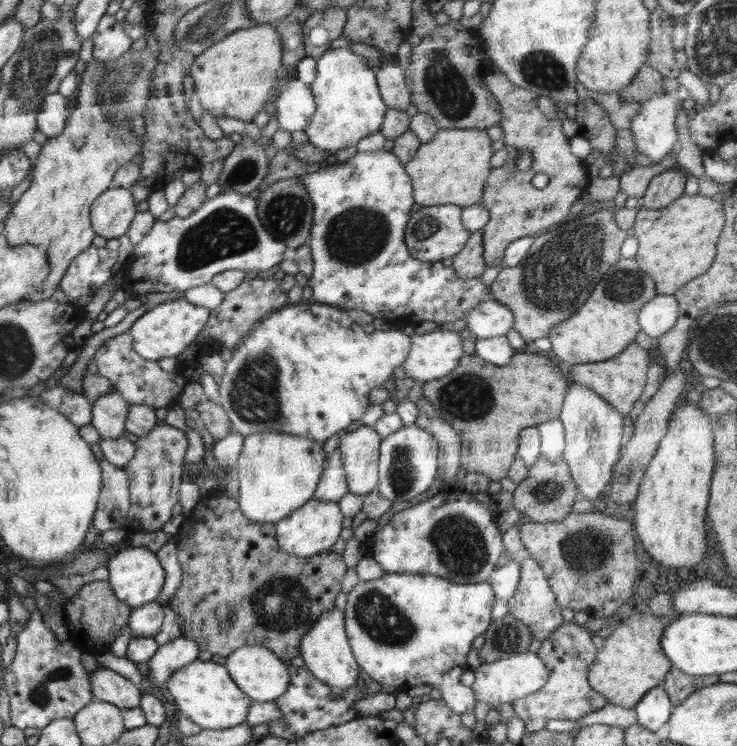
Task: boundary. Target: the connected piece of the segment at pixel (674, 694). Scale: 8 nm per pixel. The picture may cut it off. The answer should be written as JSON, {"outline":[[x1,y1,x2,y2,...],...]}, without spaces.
{"outline":[[674,666,667,672,666,678,662,682,672,706,678,706,683,700,686,700,692,692,712,686,710,676,688,676,679,668]]}

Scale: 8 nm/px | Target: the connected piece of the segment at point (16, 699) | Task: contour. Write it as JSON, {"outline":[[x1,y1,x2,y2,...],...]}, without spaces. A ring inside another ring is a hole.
{"outline":[[33,611,24,629,17,634,17,648,12,664,2,669,2,686,10,700,12,726,44,729,48,724,73,718,94,700,91,680,80,662,80,650,74,641,62,641,42,624,40,612]]}

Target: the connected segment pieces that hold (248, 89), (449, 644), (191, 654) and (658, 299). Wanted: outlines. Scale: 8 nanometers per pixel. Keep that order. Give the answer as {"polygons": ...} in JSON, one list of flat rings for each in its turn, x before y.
{"polygons":[[[253,24,216,42,196,55,189,75,194,78,195,94,202,108,216,117,253,121,254,115,265,108,270,88,280,82,282,40,271,24]],[[386,573,380,578,369,580,366,582,358,582,355,587,347,594,347,604,345,606,345,631,351,646,353,655,359,664,359,667,370,676,379,682,381,685,392,685,395,687,401,687,402,685,408,685,409,688,418,686,418,684,426,684,431,687,438,688,442,695,442,700,458,715,466,713,474,714,474,707,476,706,477,698,475,692,471,687,462,685,460,683,460,675,469,670,470,667,466,663,466,656,472,648,472,641,477,636,484,634,486,629,490,626,492,621,491,610,495,601,495,594,491,584,488,581,484,581,476,584,456,584,442,578,438,575,420,573]],[[184,636,160,645,148,661,150,678,165,692,165,684,172,673,198,659,199,651,199,644]],[[657,294,638,313,638,325,641,332,656,341,659,336,668,332,679,318,679,308,672,294]]]}

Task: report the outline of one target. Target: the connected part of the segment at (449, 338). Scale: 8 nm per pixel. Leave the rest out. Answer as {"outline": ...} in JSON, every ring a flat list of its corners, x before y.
{"outline":[[437,328,434,332,411,336,411,349,402,366,404,372,410,376,410,380,414,380,416,384,419,382,424,384,450,374,464,354,458,331]]}

